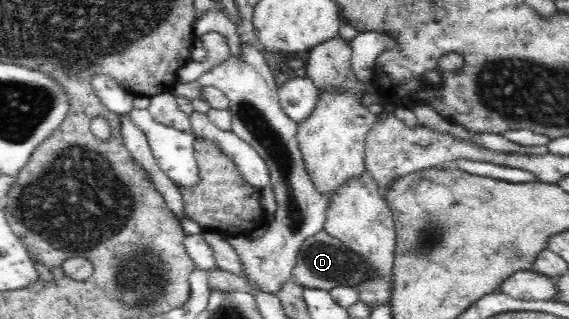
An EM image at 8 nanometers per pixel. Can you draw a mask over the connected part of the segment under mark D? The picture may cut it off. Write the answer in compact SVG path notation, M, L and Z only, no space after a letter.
M325 229L305 238L293 269L292 277L304 288L316 288L325 291L330 291L336 286L347 286L358 290L361 283L375 280L375 274L377 274L373 273L373 269L368 266L360 254L353 252L340 240L327 234Z

